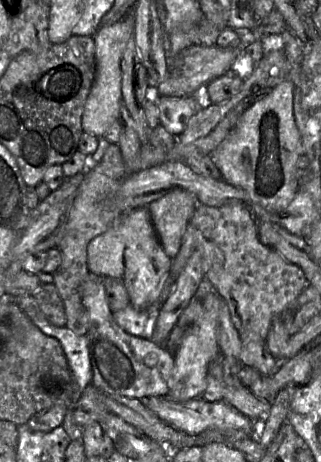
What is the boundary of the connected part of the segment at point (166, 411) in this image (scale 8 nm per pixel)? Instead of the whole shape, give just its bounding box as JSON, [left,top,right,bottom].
[140,396,255,434]

